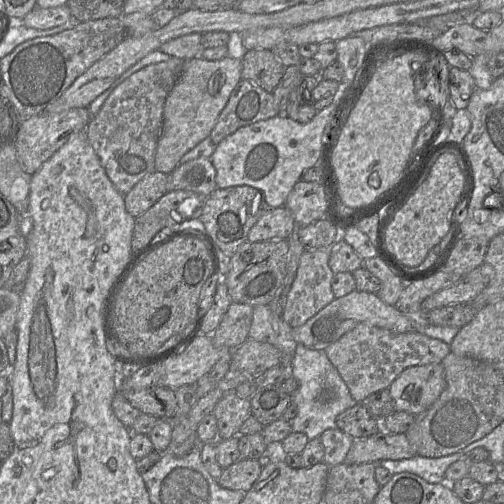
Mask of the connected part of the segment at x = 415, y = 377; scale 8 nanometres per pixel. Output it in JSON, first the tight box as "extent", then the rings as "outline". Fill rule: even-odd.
{"extent":[390,363,446,416],"outline":[[[442,363],[405,369],[390,385],[395,411],[414,416],[426,411],[446,387]]]}

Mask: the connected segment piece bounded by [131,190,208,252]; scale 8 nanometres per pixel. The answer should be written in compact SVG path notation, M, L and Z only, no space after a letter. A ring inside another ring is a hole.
M173 190L135 218L132 252L151 241L162 229L201 216L208 195L188 190Z

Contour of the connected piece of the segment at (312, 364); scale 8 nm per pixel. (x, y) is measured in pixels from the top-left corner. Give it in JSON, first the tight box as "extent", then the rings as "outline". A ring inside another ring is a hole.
{"extent":[290,344,358,440],"outline":[[[297,344],[290,373],[298,382],[297,390],[291,395],[292,401],[298,408],[297,415],[291,422],[292,431],[304,433],[310,440],[319,438],[328,429],[337,428],[338,415],[358,404],[323,350],[310,349],[303,344]]]}

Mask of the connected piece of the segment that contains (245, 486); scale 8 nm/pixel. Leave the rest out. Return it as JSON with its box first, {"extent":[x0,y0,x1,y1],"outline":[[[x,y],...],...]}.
{"extent":[219,459,263,491],"outline":[[[240,459],[223,469],[219,485],[230,490],[249,491],[259,478],[263,466],[258,459]]]}

